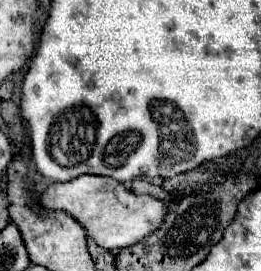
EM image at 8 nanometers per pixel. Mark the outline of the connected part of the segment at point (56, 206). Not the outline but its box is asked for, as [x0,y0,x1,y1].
[37,175,167,251]

